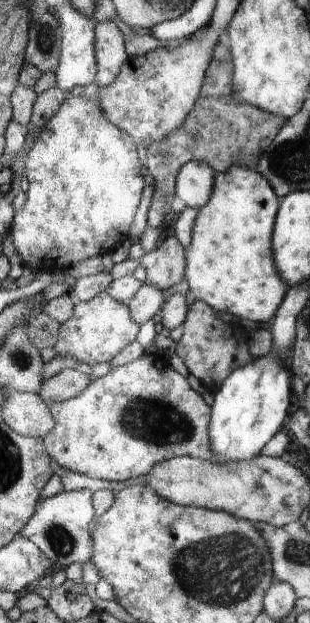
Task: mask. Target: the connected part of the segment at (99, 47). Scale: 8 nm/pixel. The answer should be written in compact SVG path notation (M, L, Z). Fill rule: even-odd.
M93 17L93 21L95 21L95 32L96 32L96 43L95 43L95 52L96 52L96 67L98 68L96 73L96 79L95 82L98 86L106 86L110 83L113 83L113 81L116 80L116 77L119 75L121 66L123 65L123 62L128 58L127 51L125 51L125 44L124 44L124 35L121 33L121 30L117 27L115 22L113 21L96 21L95 17Z

